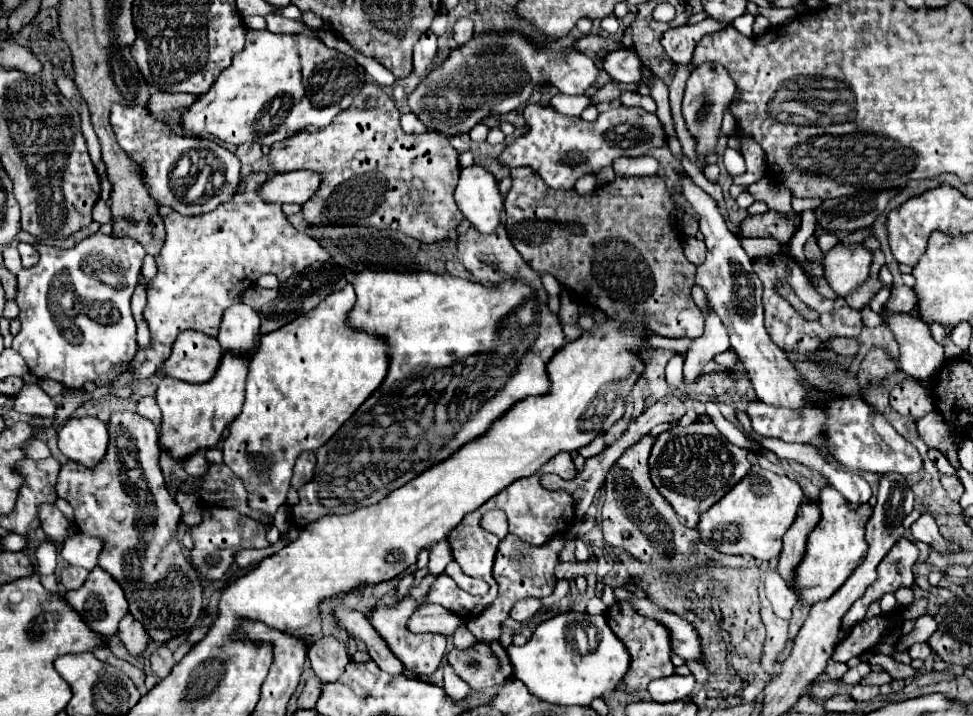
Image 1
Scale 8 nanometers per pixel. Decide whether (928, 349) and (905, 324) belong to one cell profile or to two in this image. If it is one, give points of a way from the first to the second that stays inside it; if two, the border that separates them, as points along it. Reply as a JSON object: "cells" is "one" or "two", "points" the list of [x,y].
{"cells":"one","points":[[913,337]]}

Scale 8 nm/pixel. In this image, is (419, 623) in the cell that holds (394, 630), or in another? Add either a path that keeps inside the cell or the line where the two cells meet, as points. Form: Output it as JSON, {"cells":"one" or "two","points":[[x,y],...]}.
{"cells":"two","points":[[416,611],[408,621],[408,629],[411,629],[412,633],[438,634],[444,635],[447,638]]}

